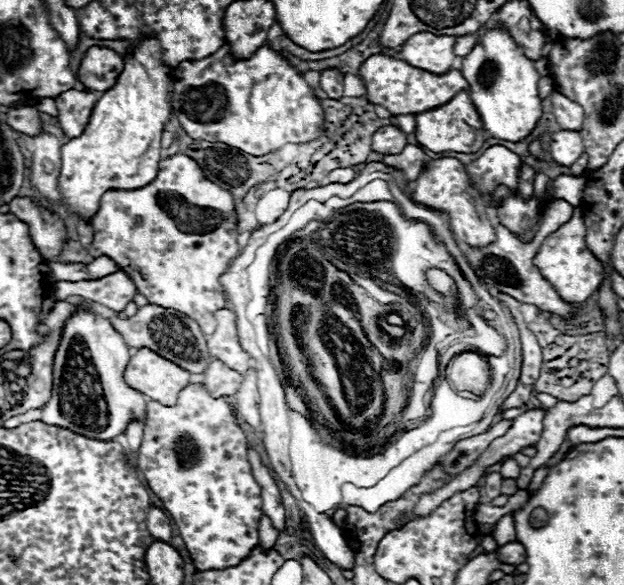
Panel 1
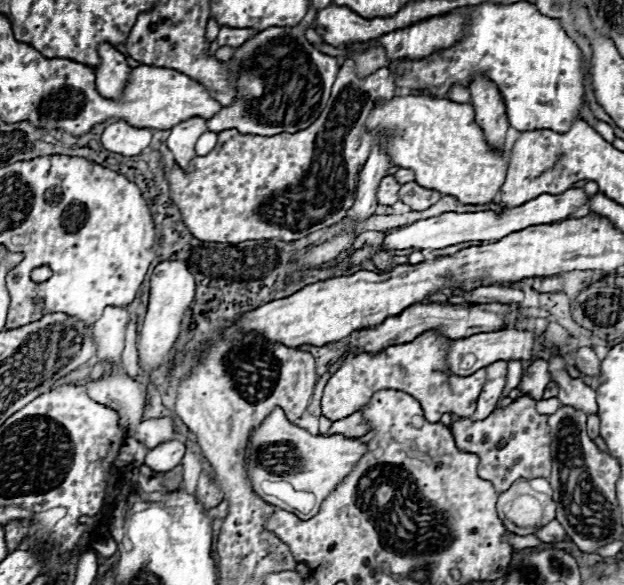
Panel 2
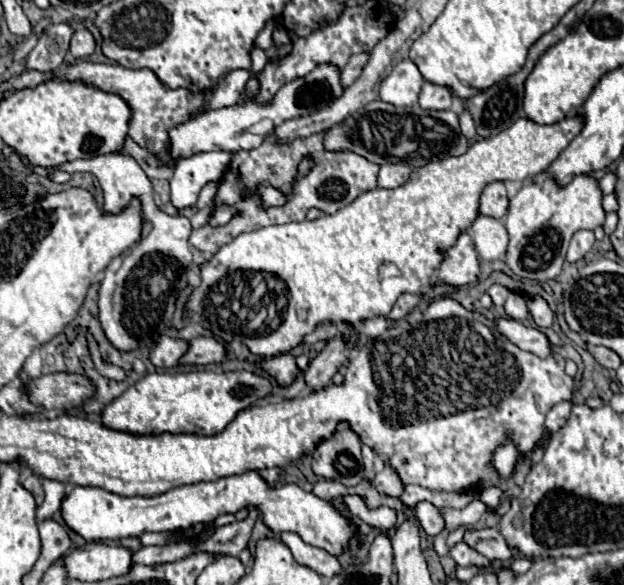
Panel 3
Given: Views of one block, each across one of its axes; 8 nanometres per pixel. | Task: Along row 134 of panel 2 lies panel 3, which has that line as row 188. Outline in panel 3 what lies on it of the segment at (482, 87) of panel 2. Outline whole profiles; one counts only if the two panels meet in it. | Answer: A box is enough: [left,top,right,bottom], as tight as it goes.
[480,182,508,218]

